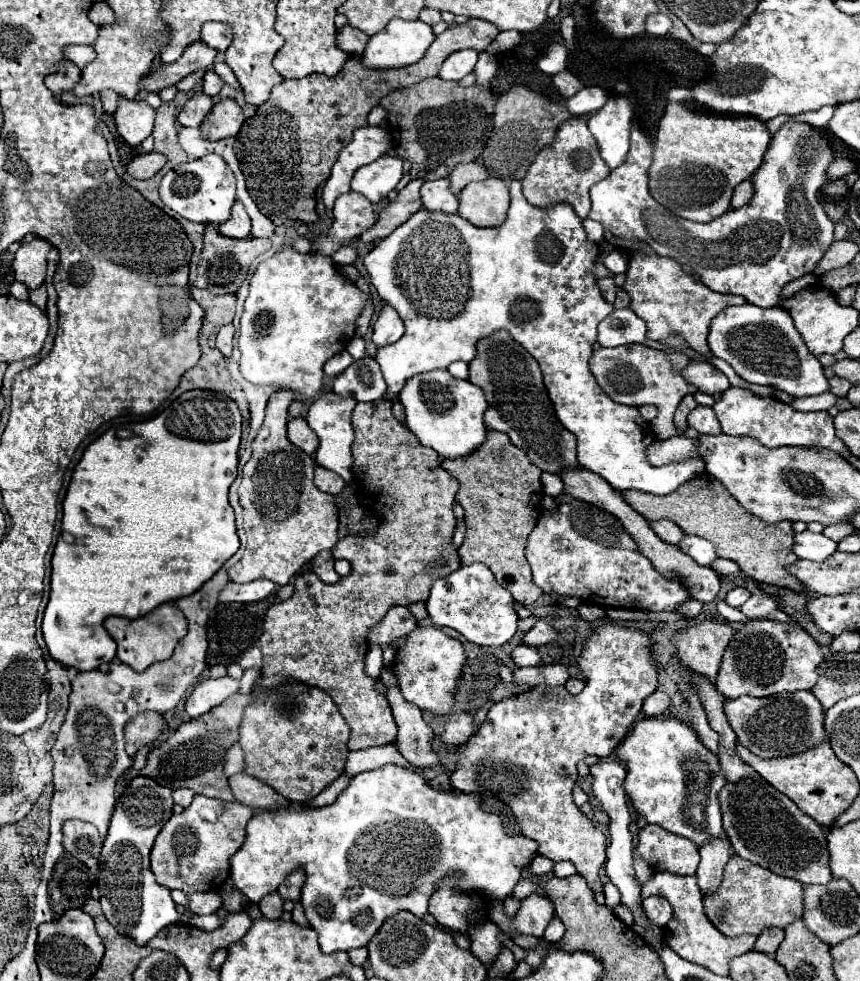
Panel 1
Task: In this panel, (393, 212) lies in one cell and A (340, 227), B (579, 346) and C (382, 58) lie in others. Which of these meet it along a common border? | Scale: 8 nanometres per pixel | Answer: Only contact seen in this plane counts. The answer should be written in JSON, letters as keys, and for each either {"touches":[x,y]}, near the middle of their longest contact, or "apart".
{"A":{"touches":[368,227]},"B":{"touches":[398,225]},"C":"apart"}

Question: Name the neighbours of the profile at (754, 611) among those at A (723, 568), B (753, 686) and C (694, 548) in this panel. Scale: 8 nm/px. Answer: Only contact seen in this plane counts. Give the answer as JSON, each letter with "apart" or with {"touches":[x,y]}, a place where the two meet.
{"A":"apart","B":{"touches":[758,619]},"C":"apart"}

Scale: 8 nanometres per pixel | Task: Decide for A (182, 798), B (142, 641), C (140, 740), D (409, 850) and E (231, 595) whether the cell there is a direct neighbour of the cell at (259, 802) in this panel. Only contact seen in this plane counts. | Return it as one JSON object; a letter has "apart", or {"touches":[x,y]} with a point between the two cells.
{"A":"apart","B":"apart","C":"apart","D":{"touches":[276,810]},"E":"apart"}

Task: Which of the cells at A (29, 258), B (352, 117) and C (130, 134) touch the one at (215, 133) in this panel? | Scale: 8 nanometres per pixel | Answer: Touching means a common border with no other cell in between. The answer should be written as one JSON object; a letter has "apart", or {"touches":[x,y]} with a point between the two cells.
{"A":"apart","B":{"touches":[240,127]},"C":"apart"}

